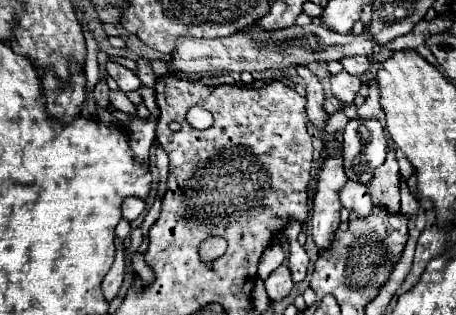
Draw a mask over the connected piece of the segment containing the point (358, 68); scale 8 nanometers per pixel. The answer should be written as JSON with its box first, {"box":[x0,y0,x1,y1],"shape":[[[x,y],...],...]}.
{"box":[341,56,371,78],"shape":[[[367,56],[343,58],[343,60],[341,60],[341,64],[343,64],[343,68],[345,68],[351,76],[355,76],[355,78],[363,78],[363,76],[367,74],[369,66],[371,66],[371,62],[369,62],[369,58],[367,58]]]}

